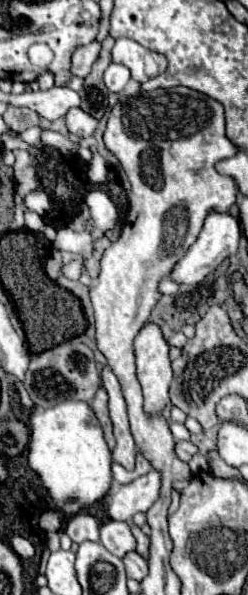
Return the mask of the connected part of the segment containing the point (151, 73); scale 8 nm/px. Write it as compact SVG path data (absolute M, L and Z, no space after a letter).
M116 39L112 47L112 61L126 65L132 79L138 83L146 83L148 79L166 71L166 57L162 53L150 51L130 39Z

